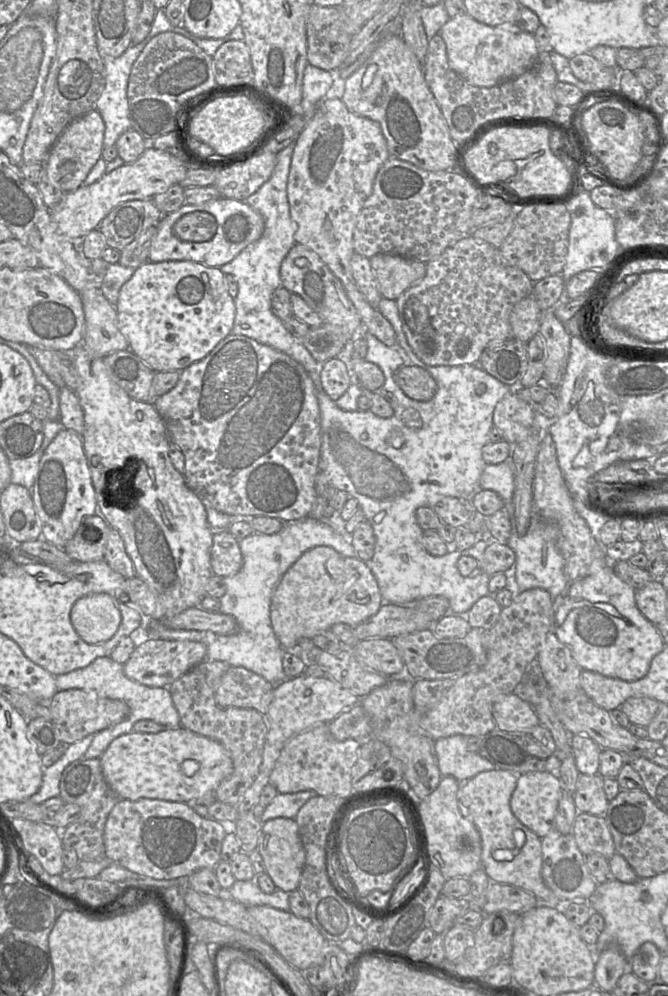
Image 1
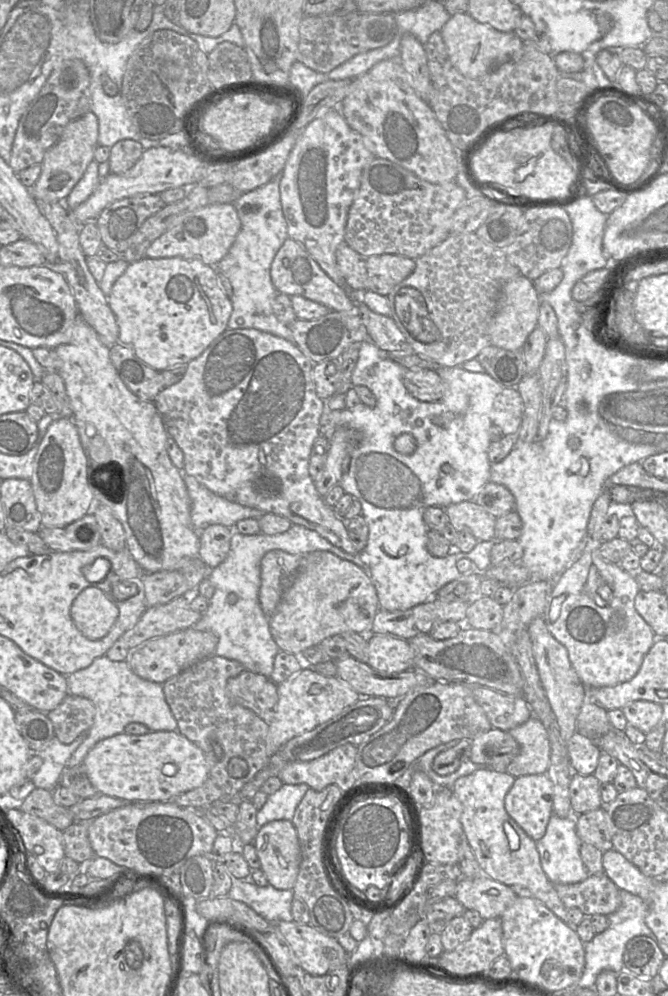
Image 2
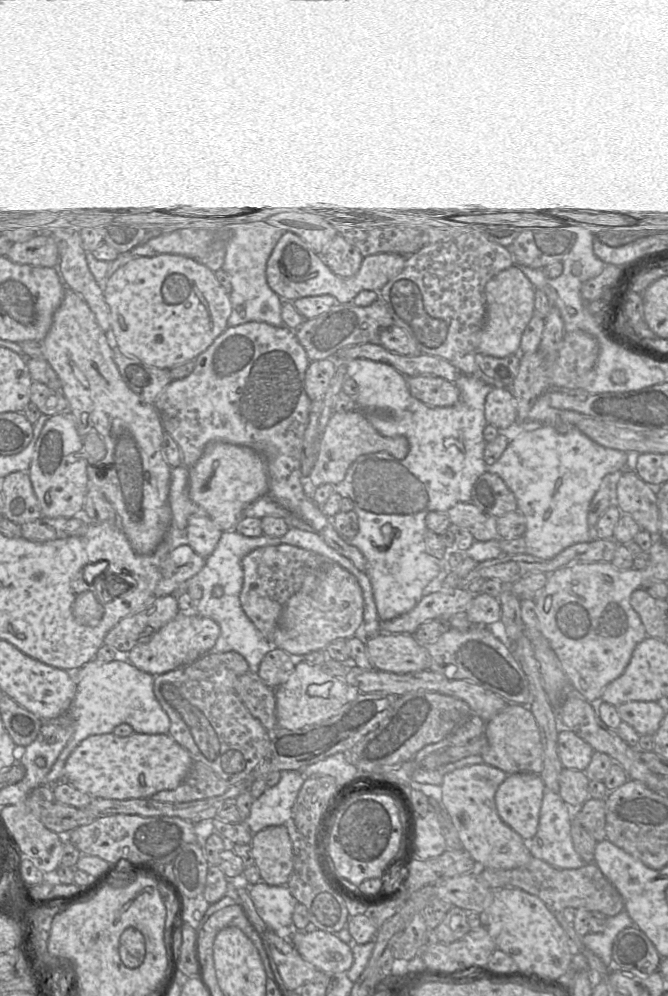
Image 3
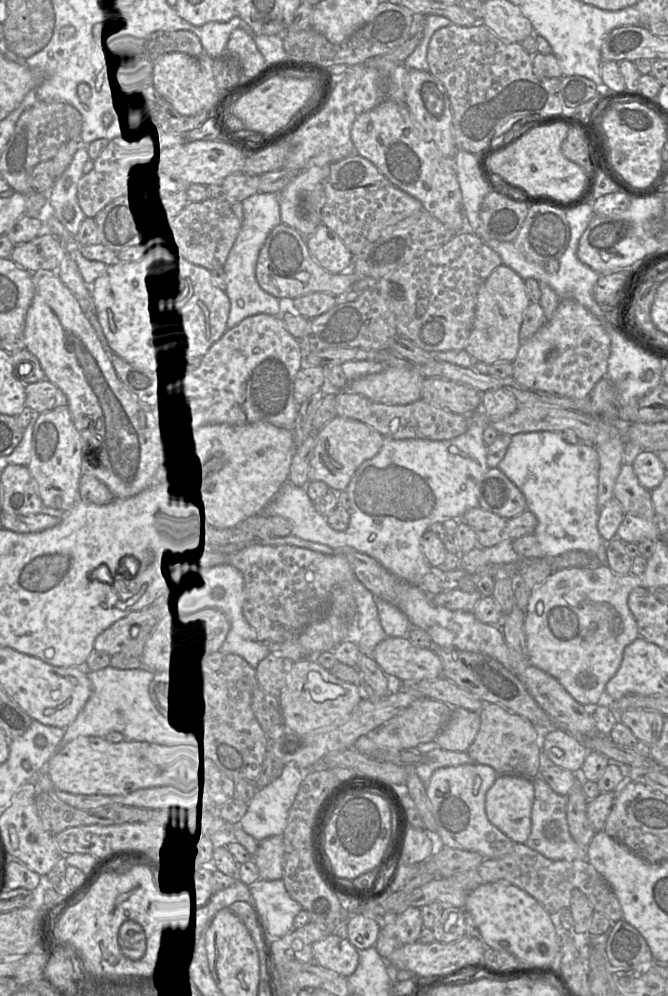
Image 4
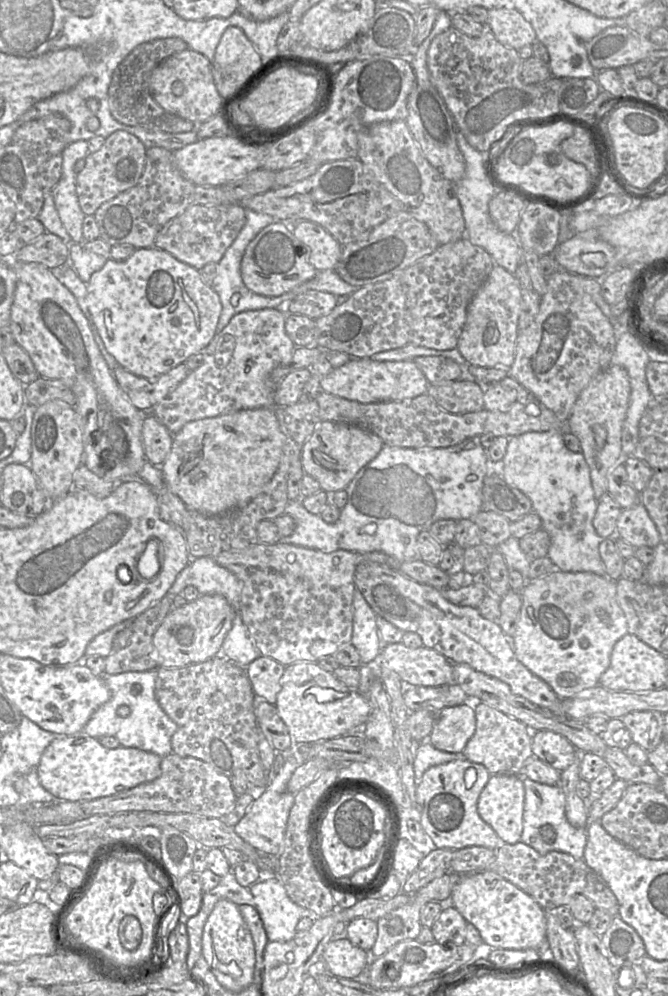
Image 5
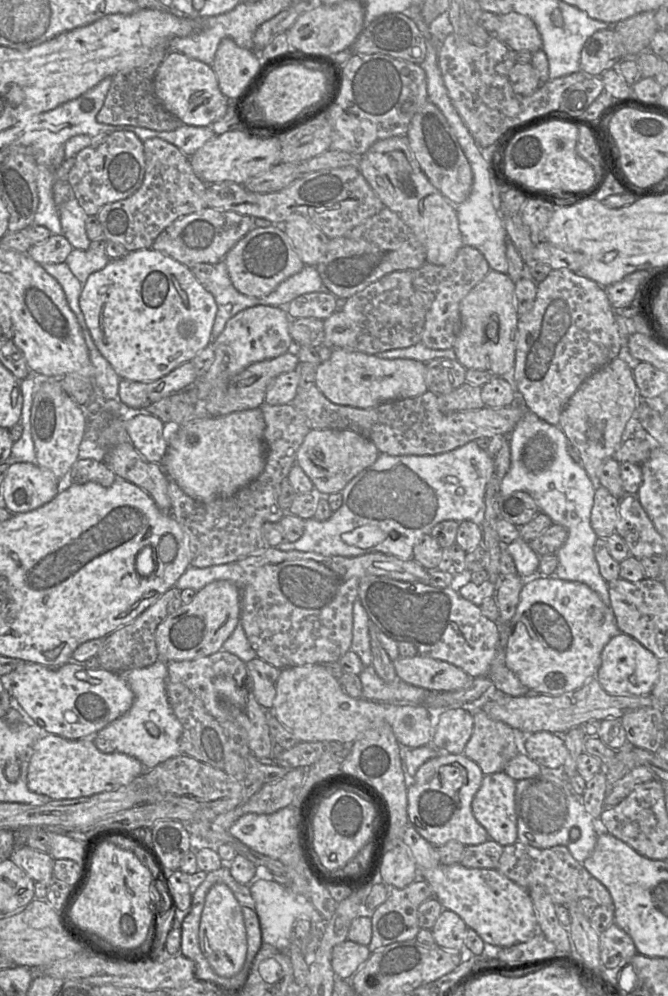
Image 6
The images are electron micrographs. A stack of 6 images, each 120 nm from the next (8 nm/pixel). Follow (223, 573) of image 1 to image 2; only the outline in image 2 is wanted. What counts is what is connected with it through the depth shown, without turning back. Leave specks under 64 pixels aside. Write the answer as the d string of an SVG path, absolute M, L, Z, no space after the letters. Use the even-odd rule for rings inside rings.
M219 524L209 525L199 532L198 557L213 569L221 564L230 550L233 529Z

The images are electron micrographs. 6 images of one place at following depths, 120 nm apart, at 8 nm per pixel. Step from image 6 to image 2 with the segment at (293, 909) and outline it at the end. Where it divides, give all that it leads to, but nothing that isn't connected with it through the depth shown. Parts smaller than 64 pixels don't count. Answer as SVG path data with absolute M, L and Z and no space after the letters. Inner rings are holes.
M244 881L241 888L247 905L265 920L271 923L293 921L291 905L295 895L292 890L279 890L270 884L259 887Z

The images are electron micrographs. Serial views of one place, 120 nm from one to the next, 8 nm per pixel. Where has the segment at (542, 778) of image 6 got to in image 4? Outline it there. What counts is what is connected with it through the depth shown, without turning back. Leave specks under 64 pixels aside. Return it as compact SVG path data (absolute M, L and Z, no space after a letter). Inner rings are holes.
M540 776L531 780L535 797L531 812L531 833L525 844L551 860L585 860L587 848L579 846L569 832L567 797L556 793Z

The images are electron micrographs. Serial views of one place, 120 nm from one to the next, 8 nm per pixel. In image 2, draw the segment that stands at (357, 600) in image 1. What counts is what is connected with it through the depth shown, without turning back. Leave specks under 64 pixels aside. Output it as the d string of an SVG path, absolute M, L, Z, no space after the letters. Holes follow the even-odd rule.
M314 551L302 557L295 579L269 617L269 629L280 650L301 654L323 639L346 631L369 634L378 610L379 601L371 576L331 552Z

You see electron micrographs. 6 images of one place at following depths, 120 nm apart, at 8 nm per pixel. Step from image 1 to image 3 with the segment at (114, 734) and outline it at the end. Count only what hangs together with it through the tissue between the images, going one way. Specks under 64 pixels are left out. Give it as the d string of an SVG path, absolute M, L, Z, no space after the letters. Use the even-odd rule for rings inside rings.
M120 657L109 663L92 659L72 674L76 694L67 713L72 717L74 733L47 774L46 784L41 786L68 783L64 779L65 763L75 748L91 735L112 733L120 724L129 724L134 733L148 735L168 734L170 730L170 719L153 692L154 676L140 671L126 658Z

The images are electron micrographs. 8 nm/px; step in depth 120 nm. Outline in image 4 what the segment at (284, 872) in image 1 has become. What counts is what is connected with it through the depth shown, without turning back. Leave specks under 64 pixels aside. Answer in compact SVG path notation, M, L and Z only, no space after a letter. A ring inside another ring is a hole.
M281 835L257 841L257 851L253 861L262 880L278 880L283 875L284 845Z

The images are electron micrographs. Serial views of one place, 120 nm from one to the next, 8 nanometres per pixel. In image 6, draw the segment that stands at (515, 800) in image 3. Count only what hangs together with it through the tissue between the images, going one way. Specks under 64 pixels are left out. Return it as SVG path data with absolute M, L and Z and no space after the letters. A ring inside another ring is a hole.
M504 771L484 775L482 784L475 794L471 808L476 820L486 829L489 839L503 847L517 841L517 816L515 804L516 780Z

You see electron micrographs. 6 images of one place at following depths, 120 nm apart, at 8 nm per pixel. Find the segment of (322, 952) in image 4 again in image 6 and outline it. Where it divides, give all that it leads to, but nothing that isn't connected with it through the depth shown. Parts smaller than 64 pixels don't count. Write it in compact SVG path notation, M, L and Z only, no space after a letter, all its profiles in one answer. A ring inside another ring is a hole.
M347 939L336 945L332 951L332 969L337 978L350 980L370 958L368 946L357 944Z

